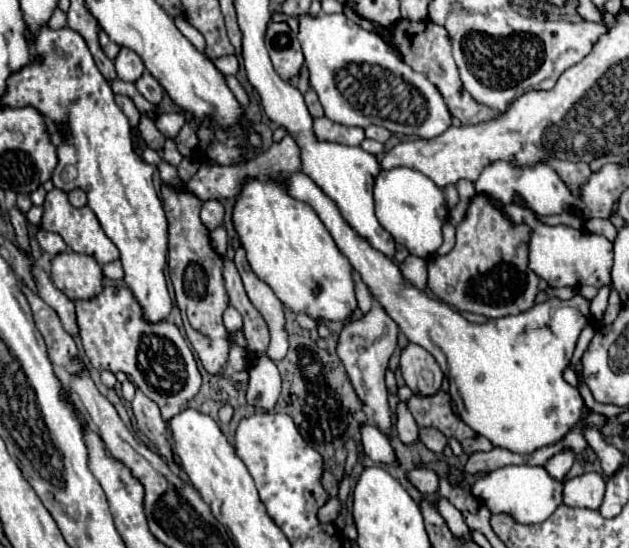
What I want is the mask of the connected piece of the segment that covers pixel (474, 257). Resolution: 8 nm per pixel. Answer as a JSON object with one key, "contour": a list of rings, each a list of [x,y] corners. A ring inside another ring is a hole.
{"contour":[[[477,193],[457,225],[455,247],[447,255],[429,261],[427,287],[447,305],[489,319],[531,309],[539,291],[539,279],[529,269],[529,235],[531,229],[525,223],[515,225],[487,193]]]}

